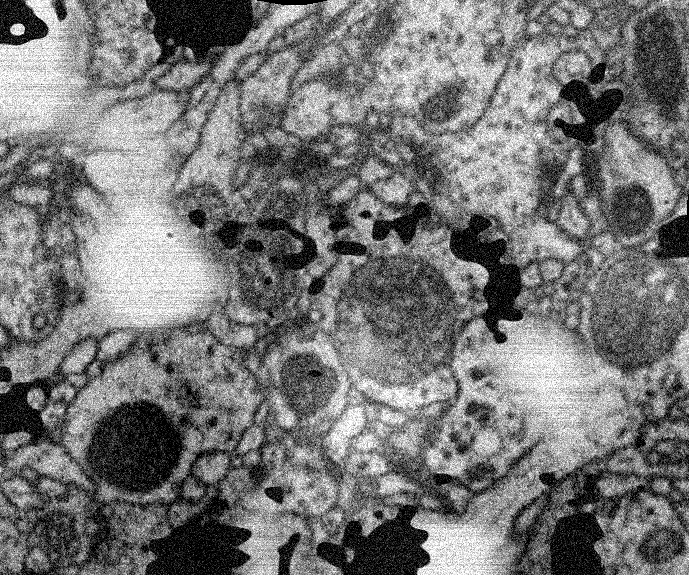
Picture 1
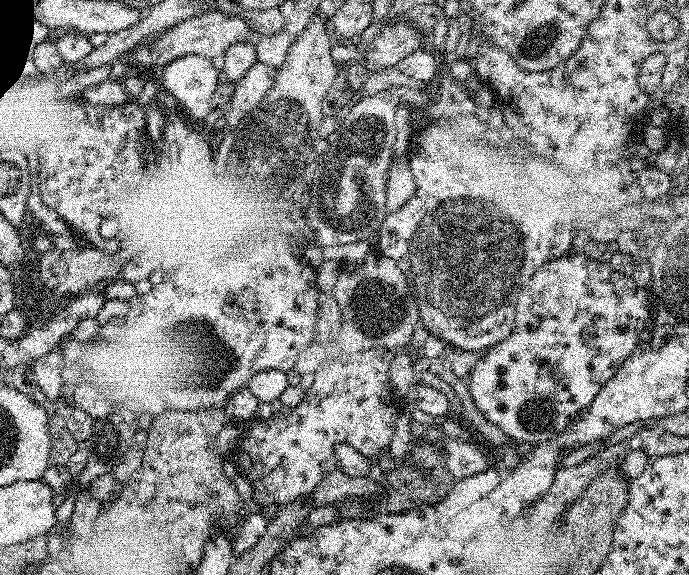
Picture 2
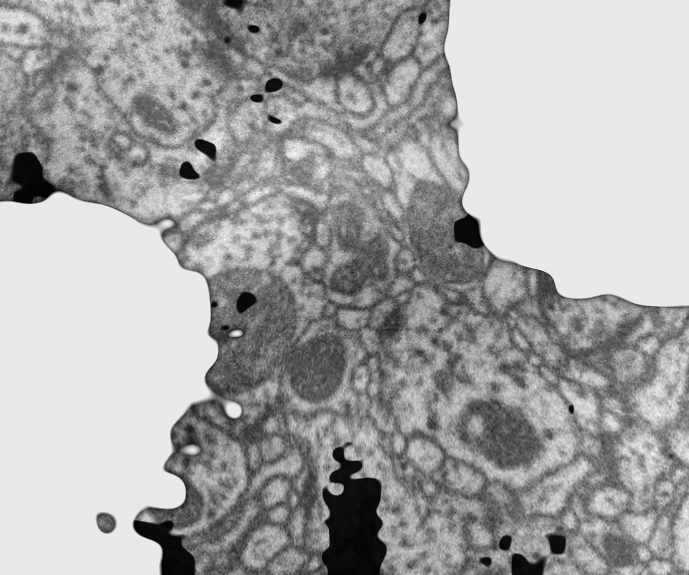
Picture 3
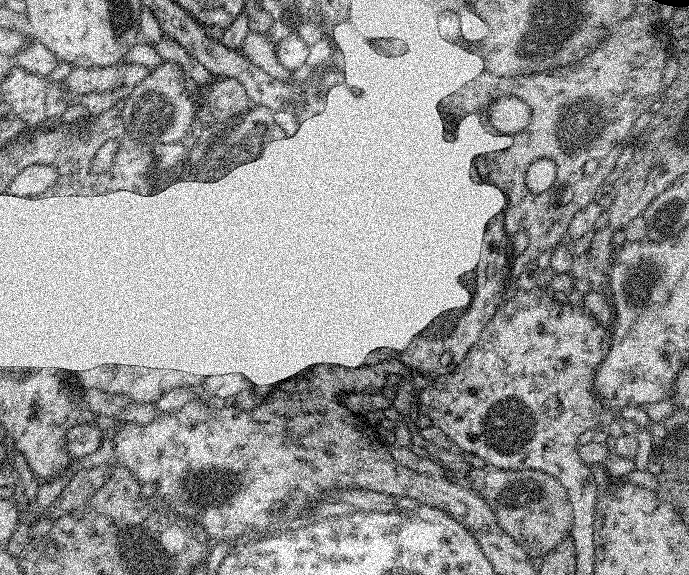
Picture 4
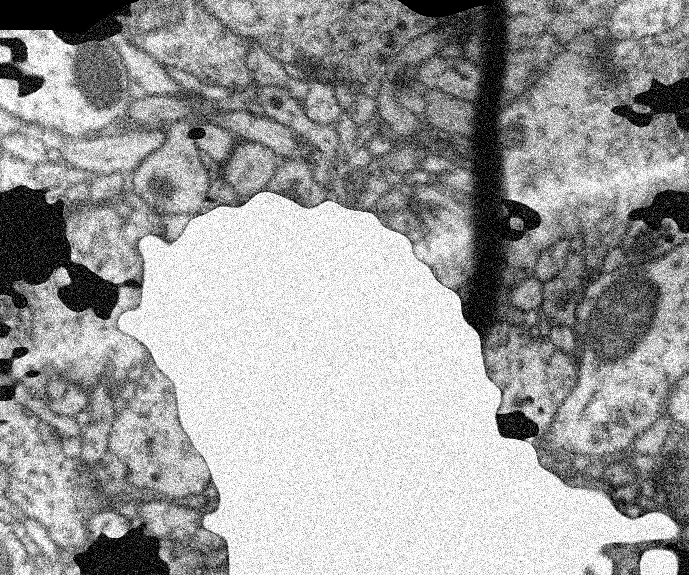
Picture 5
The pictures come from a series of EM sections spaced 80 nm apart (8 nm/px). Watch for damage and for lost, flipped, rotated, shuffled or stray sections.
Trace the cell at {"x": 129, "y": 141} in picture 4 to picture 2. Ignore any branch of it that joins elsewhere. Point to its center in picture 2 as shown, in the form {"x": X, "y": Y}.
{"x": 89, "y": 165}

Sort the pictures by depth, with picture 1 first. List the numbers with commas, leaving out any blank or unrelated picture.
1, 2, 3, 5, 4

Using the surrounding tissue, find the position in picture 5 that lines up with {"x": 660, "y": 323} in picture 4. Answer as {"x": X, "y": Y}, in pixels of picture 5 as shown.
{"x": 628, "y": 356}

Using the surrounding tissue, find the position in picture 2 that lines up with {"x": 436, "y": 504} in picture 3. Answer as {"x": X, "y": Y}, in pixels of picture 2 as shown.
{"x": 258, "y": 423}

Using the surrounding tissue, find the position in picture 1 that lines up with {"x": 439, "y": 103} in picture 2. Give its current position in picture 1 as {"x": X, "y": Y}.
{"x": 354, "y": 169}

